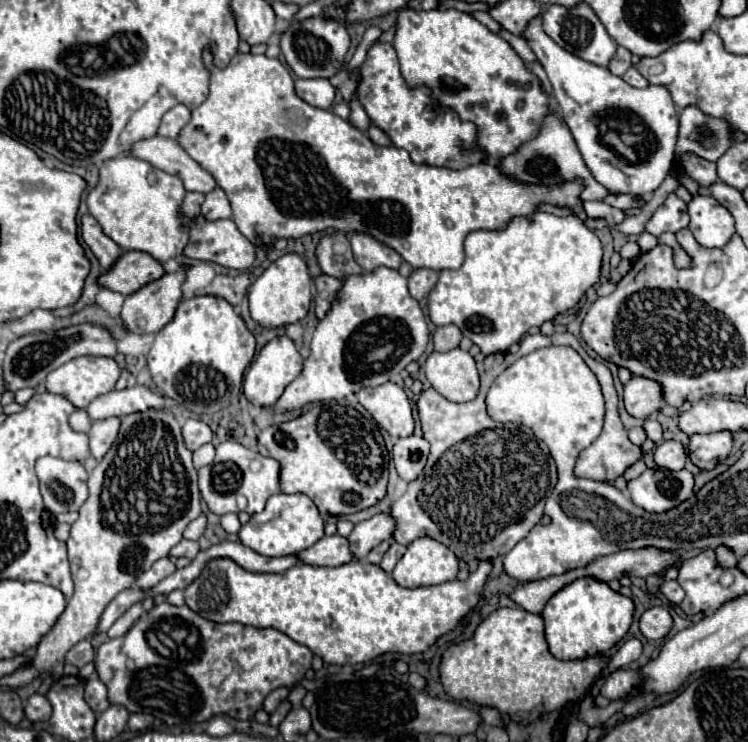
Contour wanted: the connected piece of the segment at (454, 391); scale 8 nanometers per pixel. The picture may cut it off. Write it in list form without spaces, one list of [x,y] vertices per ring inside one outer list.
[[[452,349],[448,353],[432,353],[424,363],[430,385],[448,401],[474,401],[480,391],[480,375],[476,361],[468,351]]]

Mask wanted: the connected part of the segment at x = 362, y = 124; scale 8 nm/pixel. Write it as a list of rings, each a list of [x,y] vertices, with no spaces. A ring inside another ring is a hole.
[[[356,95],[352,97],[352,101],[350,101],[350,107],[352,107],[352,113],[350,113],[350,123],[352,123],[354,127],[358,127],[360,131],[366,131],[366,129],[370,127],[370,121],[368,121],[368,115],[364,113],[362,105],[358,103]]]

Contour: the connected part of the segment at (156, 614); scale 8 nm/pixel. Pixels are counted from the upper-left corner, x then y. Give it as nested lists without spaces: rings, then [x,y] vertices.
[[[164,601],[144,613],[124,637],[102,643],[94,663],[100,681],[108,687],[112,705],[122,705],[130,713],[150,713],[168,725],[182,725],[204,723],[220,713],[234,719],[252,719],[254,713],[262,709],[262,701],[270,691],[278,687],[290,689],[304,679],[304,673],[312,663],[312,651],[278,629],[256,629],[240,623],[218,625],[192,613],[186,605],[174,607]]]

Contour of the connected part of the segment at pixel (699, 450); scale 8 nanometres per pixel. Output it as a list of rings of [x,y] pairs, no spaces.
[[[732,433],[692,435],[688,455],[696,467],[714,469],[720,461],[728,457],[730,449],[732,449]]]

